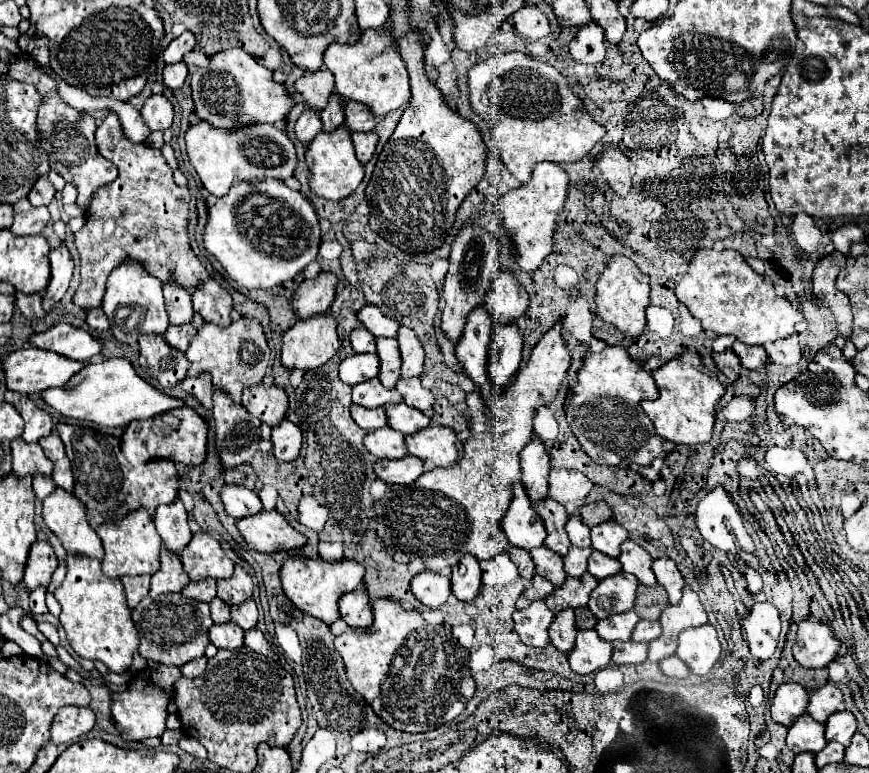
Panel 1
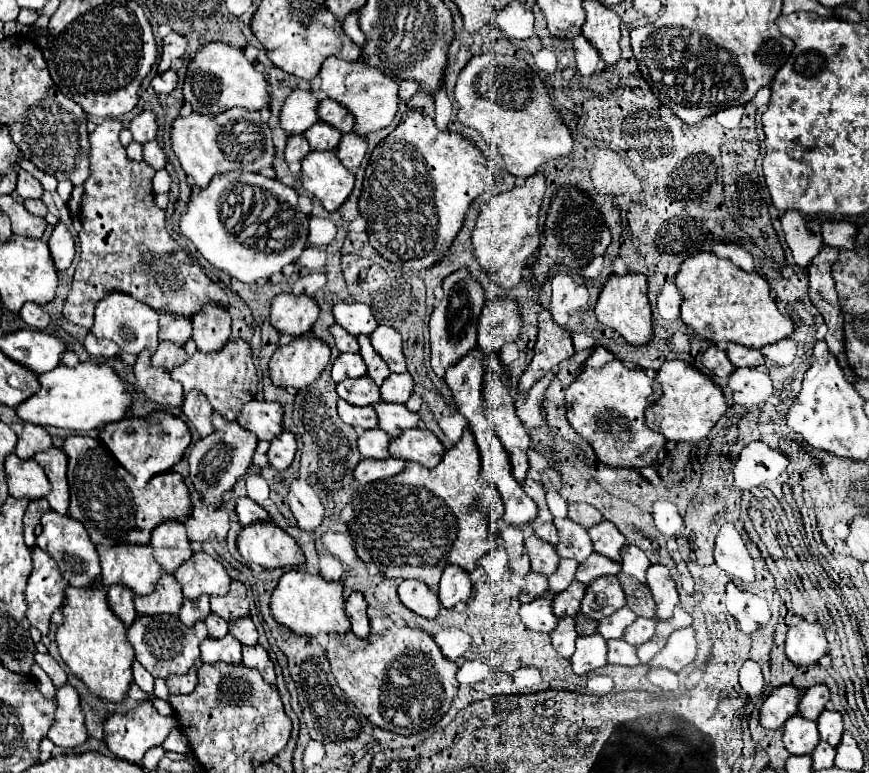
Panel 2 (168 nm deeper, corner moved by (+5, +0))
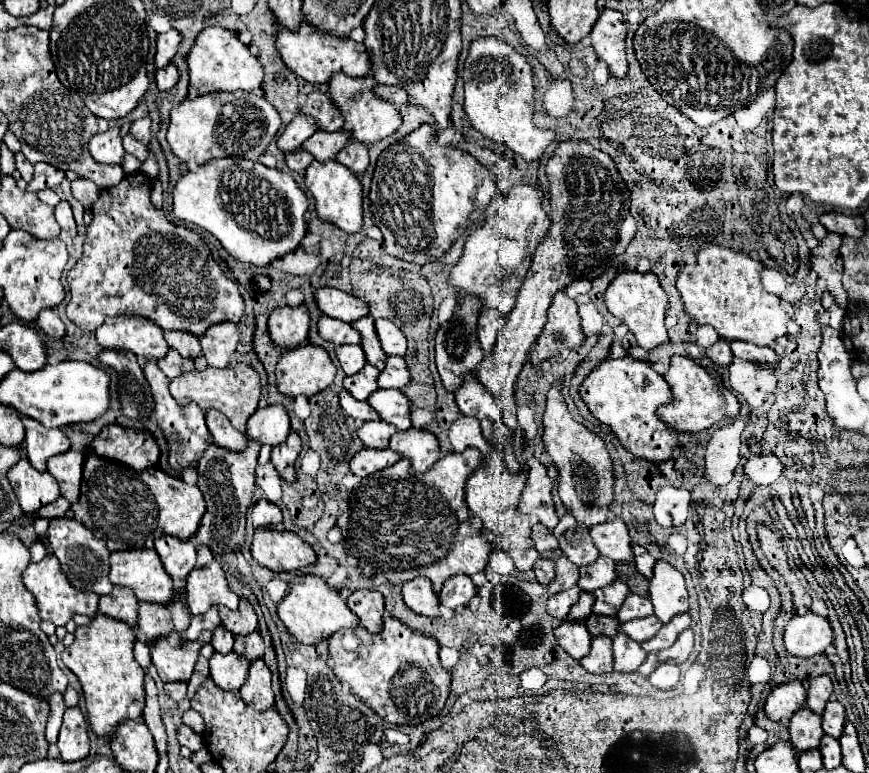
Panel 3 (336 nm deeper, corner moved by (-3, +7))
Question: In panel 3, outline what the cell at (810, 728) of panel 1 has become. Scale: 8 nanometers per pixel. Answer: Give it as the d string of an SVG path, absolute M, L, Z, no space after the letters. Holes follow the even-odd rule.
M800 708L798 712L794 712L794 716L790 718L788 732L790 732L790 742L796 746L796 750L804 752L820 746L820 740L824 736L820 724L822 718L814 714L810 708Z

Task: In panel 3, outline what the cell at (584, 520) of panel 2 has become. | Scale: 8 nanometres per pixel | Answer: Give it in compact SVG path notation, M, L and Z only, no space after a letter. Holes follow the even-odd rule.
M558 380L548 396L546 396L546 410L542 416L544 424L544 446L550 454L554 468L558 470L558 496L562 498L568 512L588 528L608 520L608 508L614 502L614 466L610 454L606 450L606 442L588 430L586 426L578 424L570 412L566 402L562 400L562 380Z

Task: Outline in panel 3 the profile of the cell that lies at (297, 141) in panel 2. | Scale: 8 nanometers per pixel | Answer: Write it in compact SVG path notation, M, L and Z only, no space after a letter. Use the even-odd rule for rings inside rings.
M298 150L298 152L292 152L292 154L286 154L286 166L294 172L304 172L310 164L312 164L312 156L304 150Z

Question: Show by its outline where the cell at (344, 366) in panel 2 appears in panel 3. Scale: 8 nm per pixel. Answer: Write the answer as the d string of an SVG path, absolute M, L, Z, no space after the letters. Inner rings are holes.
M342 344L336 346L336 358L344 370L344 374L356 374L362 370L366 364L366 358L362 356L362 346L360 344Z

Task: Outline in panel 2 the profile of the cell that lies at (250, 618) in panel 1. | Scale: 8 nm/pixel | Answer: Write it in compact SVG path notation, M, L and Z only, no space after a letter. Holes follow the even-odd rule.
M250 615L230 621L230 635L234 635L244 645L254 645L258 639L258 631L256 631L256 625L252 623Z

